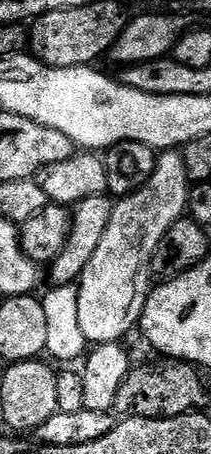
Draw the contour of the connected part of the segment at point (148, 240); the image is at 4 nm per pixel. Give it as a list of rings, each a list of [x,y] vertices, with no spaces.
[[[163,151],[155,158],[155,170],[153,175],[137,191],[133,191],[127,197],[114,202],[115,210],[109,219],[109,227],[105,227],[105,235],[101,235],[101,243],[89,259],[89,267],[85,267],[82,277],[79,278],[77,286],[78,322],[84,339],[92,346],[122,342],[123,336],[132,328],[138,326],[140,317],[143,316],[143,308],[147,302],[147,296],[153,288],[151,275],[151,260],[169,227],[177,223],[187,213],[187,195],[189,182],[182,152]]]

